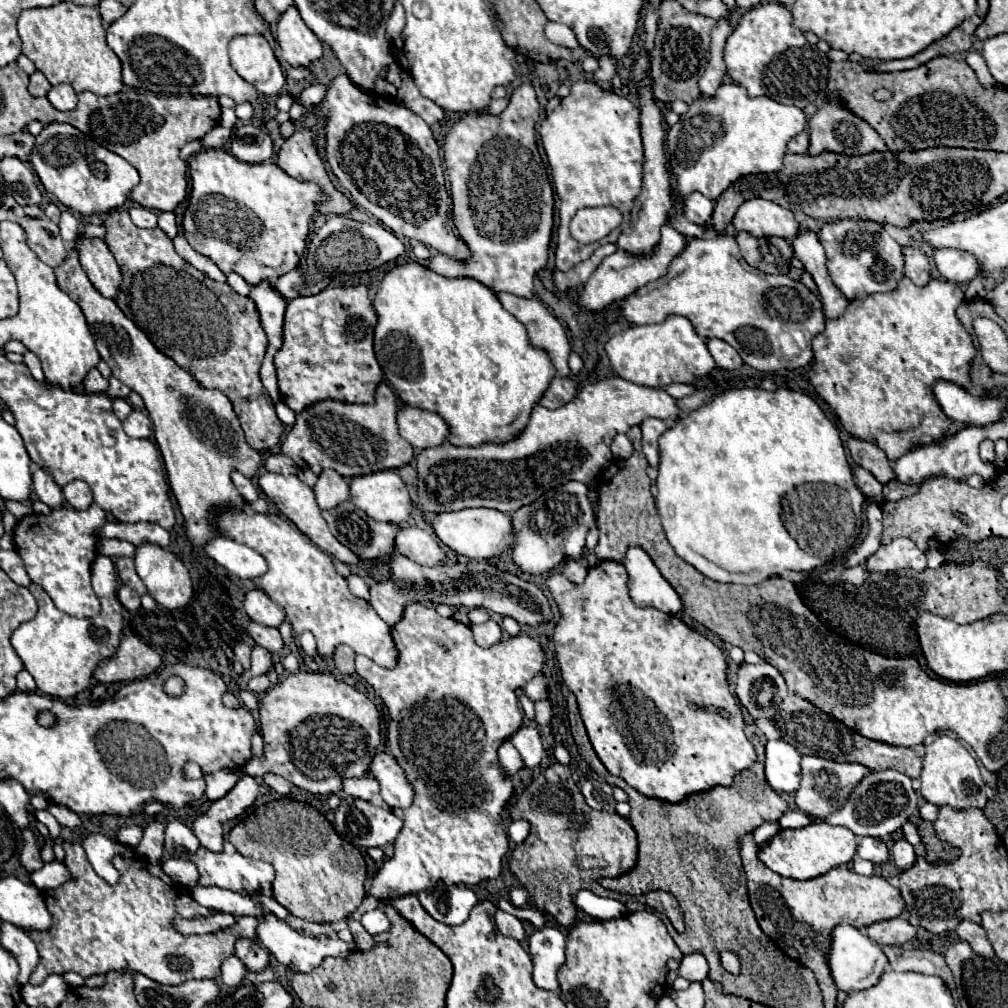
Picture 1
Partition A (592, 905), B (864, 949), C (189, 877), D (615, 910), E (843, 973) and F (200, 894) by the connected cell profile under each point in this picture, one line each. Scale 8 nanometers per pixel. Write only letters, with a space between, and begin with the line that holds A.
A D
B E
C
F

